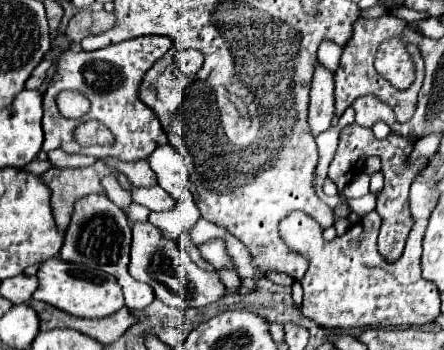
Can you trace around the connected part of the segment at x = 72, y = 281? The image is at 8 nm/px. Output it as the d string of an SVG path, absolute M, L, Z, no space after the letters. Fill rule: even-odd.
M49 258L39 266L37 276L39 276L39 288L35 290L33 300L47 302L79 318L105 318L125 306L119 282L105 272L81 272L79 264L71 264L61 258Z

